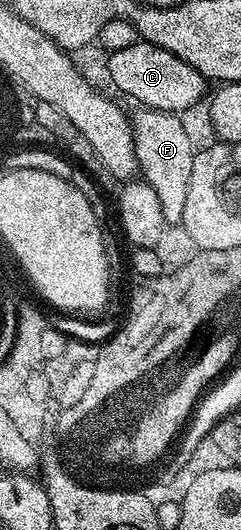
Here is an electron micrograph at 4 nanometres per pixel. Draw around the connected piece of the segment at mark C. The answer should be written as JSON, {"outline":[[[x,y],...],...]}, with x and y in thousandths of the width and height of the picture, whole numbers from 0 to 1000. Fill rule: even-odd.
{"outline":[[[568,79],[515,92],[452,96],[448,128],[461,164],[485,166],[515,181],[552,181],[602,206],[763,215],[846,181],[855,153],[788,117],[755,117],[705,94],[672,94],[647,83]]]}

